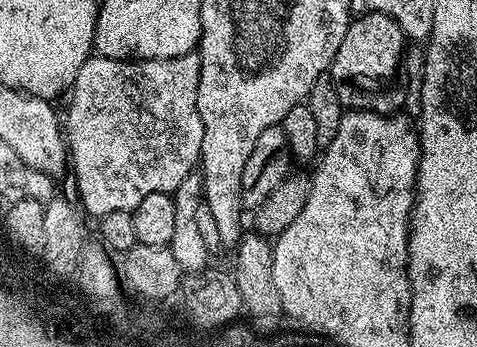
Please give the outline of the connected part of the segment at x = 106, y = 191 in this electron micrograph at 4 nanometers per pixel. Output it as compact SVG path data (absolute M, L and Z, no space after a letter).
M199 50L186 53L182 57L174 57L173 59L138 59L135 61L129 61L126 59L108 59L105 55L93 54L82 65L82 69L78 69L78 77L72 82L70 88L70 96L72 100L68 103L68 123L66 119L66 142L67 142L67 154L70 156L70 169L71 172L76 173L76 191L80 194L78 198L79 204L82 206L82 211L85 216L99 217L106 213L118 213L119 211L135 211L138 205L142 205L142 200L145 197L150 197L150 193L174 193L178 189L178 185L182 185L182 181L186 181L186 177L193 174L197 170L200 162L200 150L202 149L202 117L198 113L198 77L200 76L200 53Z

